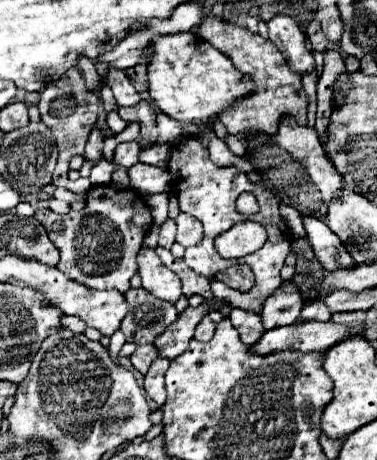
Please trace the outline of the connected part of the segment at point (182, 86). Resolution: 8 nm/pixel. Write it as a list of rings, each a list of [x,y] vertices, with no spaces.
[[[193,32],[153,36],[149,50],[149,94],[159,110],[175,120],[211,124],[213,116],[231,106],[235,98],[245,96],[255,88],[251,80],[243,80],[245,76],[233,66],[227,54],[219,52],[213,46],[205,48],[205,40],[197,38]]]

